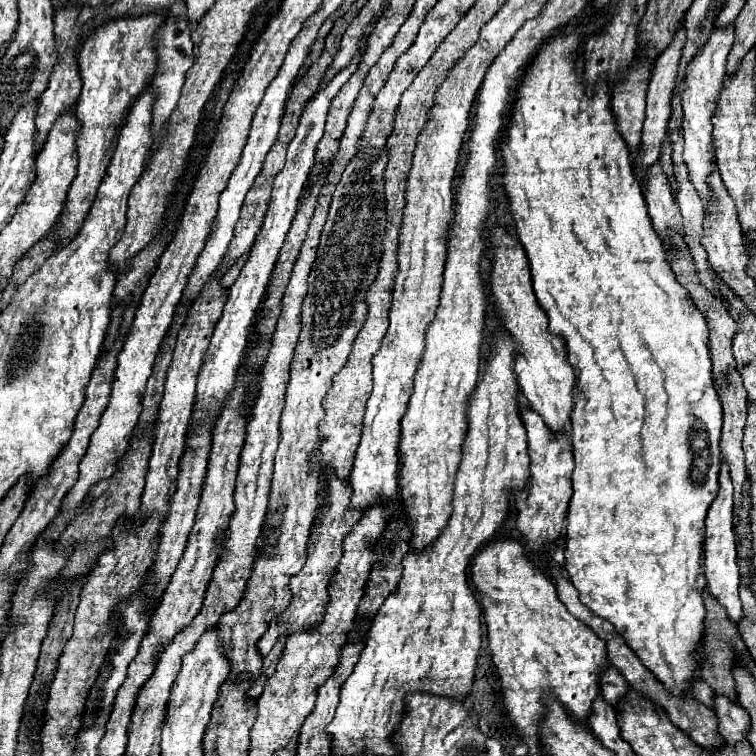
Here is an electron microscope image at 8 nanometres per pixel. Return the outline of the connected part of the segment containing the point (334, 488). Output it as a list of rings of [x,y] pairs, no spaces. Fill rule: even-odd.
[[[327,474],[327,500],[325,500],[325,508],[323,508],[323,518],[321,524],[315,526],[313,534],[311,534],[311,544],[309,544],[309,554],[307,554],[307,562],[303,566],[303,570],[291,578],[291,604],[287,606],[287,610],[283,612],[281,618],[273,620],[267,628],[267,632],[263,634],[263,638],[257,642],[257,652],[259,656],[267,656],[273,648],[273,644],[279,640],[279,636],[291,636],[303,628],[315,628],[323,616],[325,616],[325,606],[329,600],[329,582],[337,570],[337,564],[343,556],[343,538],[351,532],[351,528],[361,520],[361,512],[359,510],[351,510],[349,508],[349,498],[351,498],[351,484],[345,480],[335,478],[335,474]]]

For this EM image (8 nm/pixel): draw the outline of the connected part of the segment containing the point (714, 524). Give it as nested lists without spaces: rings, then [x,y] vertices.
[[[721,462],[719,470],[719,494],[713,500],[707,518],[705,518],[705,542],[703,542],[703,554],[705,554],[705,578],[707,578],[707,590],[715,594],[715,598],[727,608],[729,618],[733,622],[739,622],[743,618],[741,600],[739,600],[739,566],[735,560],[735,532],[733,532],[733,484],[729,476],[727,462]]]

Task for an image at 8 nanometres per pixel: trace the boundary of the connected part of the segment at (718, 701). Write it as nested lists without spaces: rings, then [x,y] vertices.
[[[715,694],[713,710],[719,720],[719,734],[725,738],[727,744],[747,740],[747,728],[749,728],[747,710],[743,710],[737,702],[731,702],[729,698],[723,698],[719,694]]]

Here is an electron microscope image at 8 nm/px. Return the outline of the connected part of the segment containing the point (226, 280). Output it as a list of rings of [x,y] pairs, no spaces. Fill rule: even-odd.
[[[243,254],[243,256],[227,270],[227,274],[221,278],[221,284],[223,284],[223,286],[231,286],[231,284],[237,280],[237,276],[239,276],[239,272],[241,272],[241,268],[243,268],[245,262],[247,262],[247,254]]]

